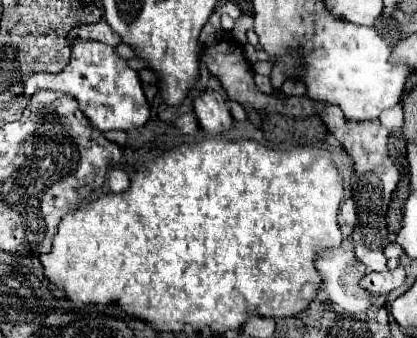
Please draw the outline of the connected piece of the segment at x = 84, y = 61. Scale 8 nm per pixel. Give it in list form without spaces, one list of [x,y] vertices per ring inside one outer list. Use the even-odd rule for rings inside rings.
[[[97,40],[75,42],[71,60],[59,74],[35,74],[25,82],[25,96],[33,96],[41,88],[51,88],[65,92],[79,102],[79,108],[85,112],[89,122],[105,130],[131,130],[143,126],[149,118],[149,104],[141,90],[141,82],[135,70],[129,68],[127,60],[121,58],[115,46],[101,44]]]

